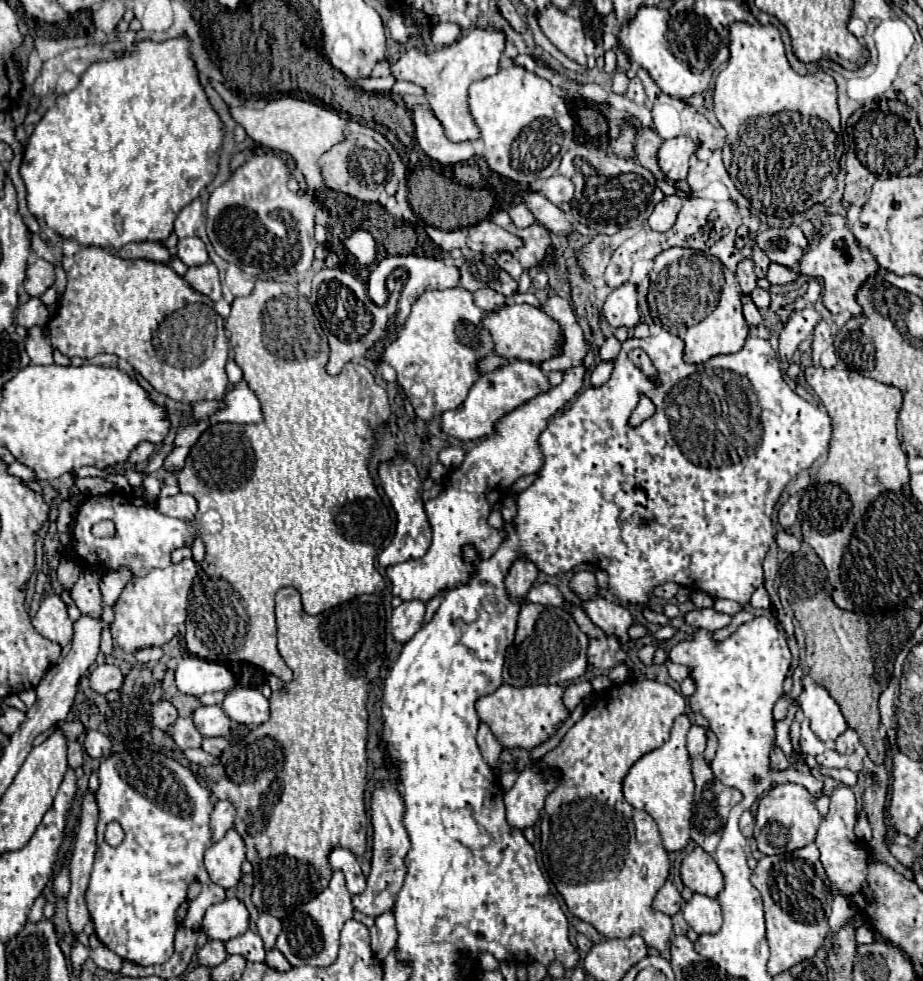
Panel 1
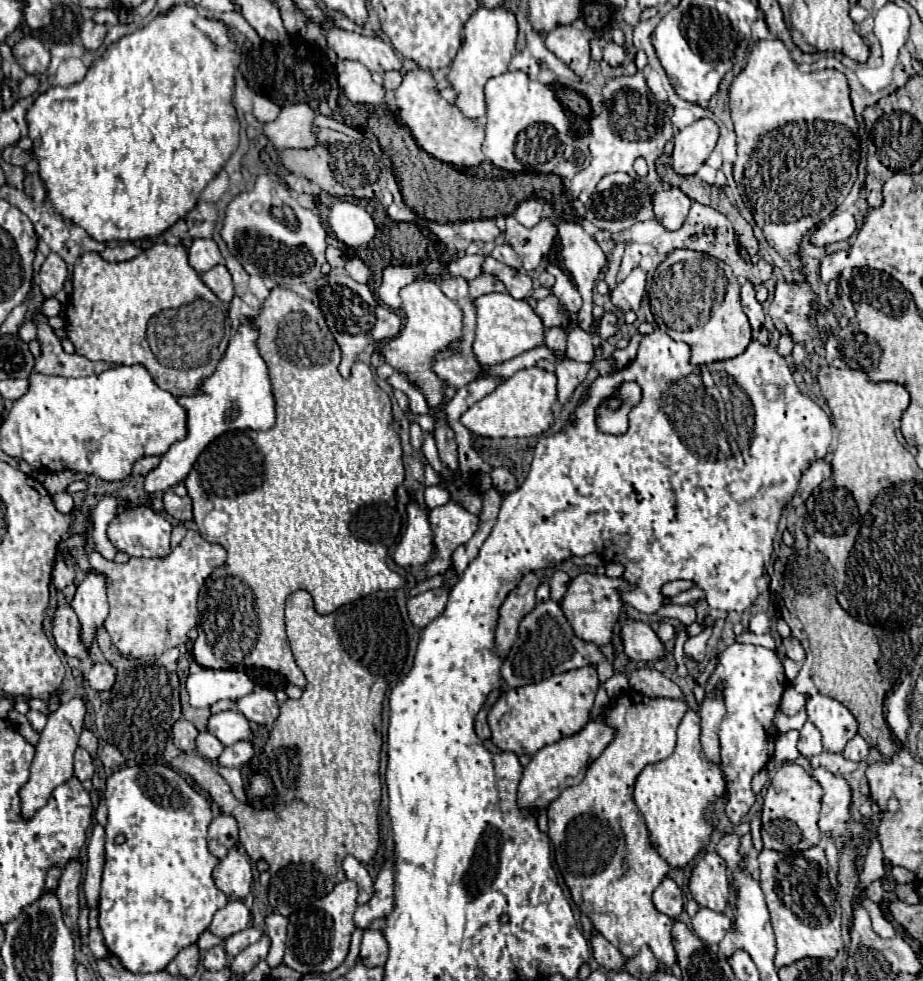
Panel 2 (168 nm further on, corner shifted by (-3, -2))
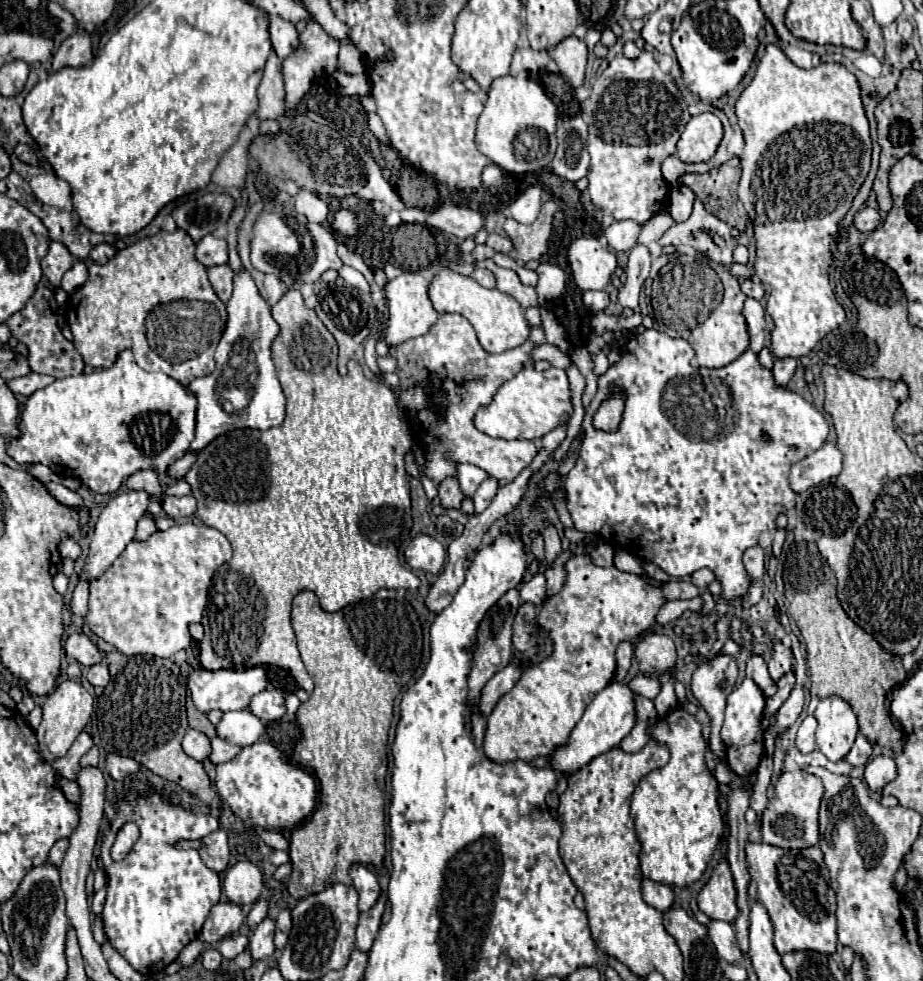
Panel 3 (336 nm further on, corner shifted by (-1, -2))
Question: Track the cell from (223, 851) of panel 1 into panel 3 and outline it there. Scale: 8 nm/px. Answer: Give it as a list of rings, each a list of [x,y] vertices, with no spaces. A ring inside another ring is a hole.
[[[237,862],[225,872],[223,892],[225,896],[239,906],[251,906],[259,900],[263,890],[263,874],[251,862]]]

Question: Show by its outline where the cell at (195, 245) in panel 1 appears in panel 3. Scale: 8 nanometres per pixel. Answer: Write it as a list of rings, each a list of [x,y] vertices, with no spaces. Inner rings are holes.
[[[207,234],[199,244],[195,252],[197,260],[203,266],[217,266],[217,264],[227,264],[229,260],[229,248],[223,238],[215,238],[213,234]]]

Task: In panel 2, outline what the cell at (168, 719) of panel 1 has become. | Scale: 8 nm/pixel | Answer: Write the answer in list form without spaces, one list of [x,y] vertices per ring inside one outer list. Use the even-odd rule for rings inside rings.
[[[181,718],[173,724],[173,744],[179,750],[193,752],[195,750],[195,736],[197,736],[197,728],[191,722]]]

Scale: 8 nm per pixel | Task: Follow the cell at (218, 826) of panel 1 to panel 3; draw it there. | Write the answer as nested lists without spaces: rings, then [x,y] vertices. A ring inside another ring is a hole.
[[[215,830],[209,836],[205,836],[199,842],[199,854],[205,862],[207,868],[215,870],[217,874],[225,872],[229,866],[229,844],[227,844],[227,834],[225,830]]]

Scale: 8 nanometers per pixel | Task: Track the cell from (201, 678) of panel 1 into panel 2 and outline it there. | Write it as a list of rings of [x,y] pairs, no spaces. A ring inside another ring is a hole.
[[[201,668],[187,678],[189,702],[195,708],[207,708],[217,700],[237,700],[253,690],[253,682],[245,672]]]

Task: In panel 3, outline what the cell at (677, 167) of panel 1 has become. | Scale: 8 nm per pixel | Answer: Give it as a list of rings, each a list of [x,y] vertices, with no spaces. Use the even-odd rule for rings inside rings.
[[[713,112],[697,114],[687,122],[677,142],[677,156],[683,162],[709,162],[715,156],[721,138],[721,120]]]

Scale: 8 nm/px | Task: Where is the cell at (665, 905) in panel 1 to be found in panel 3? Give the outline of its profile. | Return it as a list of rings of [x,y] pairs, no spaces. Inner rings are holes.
[[[643,878],[641,892],[643,892],[643,900],[659,912],[665,912],[667,908],[673,906],[673,890],[667,884],[659,884],[649,878]]]

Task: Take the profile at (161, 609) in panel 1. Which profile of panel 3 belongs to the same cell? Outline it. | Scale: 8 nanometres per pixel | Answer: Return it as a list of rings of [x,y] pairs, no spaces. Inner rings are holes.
[[[193,522],[175,524],[169,530],[157,530],[143,542],[131,540],[119,558],[99,578],[91,580],[85,626],[125,656],[151,654],[169,658],[175,652],[191,646],[193,638],[189,634],[189,624],[201,622],[211,578],[223,562],[231,560],[231,554],[231,544],[219,530]]]

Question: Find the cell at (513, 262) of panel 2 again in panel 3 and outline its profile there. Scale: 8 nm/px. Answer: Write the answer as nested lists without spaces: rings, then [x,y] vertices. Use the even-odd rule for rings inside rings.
[[[489,234],[487,246],[491,246],[495,252],[503,252],[503,254],[509,254],[513,248],[511,240],[507,236],[501,236],[501,234]]]

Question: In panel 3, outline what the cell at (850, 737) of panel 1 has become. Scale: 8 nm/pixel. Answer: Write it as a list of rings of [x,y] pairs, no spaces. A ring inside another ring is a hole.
[[[859,734],[857,740],[855,740],[855,744],[853,744],[853,748],[851,748],[851,752],[847,754],[847,760],[853,766],[865,766],[869,762],[871,754],[873,754],[871,742],[863,734]]]

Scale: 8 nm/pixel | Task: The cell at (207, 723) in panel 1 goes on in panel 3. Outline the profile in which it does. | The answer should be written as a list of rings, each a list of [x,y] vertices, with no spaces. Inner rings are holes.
[[[251,710],[225,712],[221,722],[217,724],[219,738],[237,746],[255,744],[263,732],[265,732],[263,722]]]

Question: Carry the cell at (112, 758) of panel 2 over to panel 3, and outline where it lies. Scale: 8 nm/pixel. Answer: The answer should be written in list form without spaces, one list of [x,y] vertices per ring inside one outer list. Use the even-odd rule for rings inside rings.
[[[109,754],[109,756],[107,756],[107,766],[105,766],[105,770],[111,774],[113,780],[123,782],[123,780],[127,780],[129,776],[137,774],[137,772],[141,770],[141,766],[139,766],[133,758],[123,758],[123,756],[119,756],[119,754]]]

